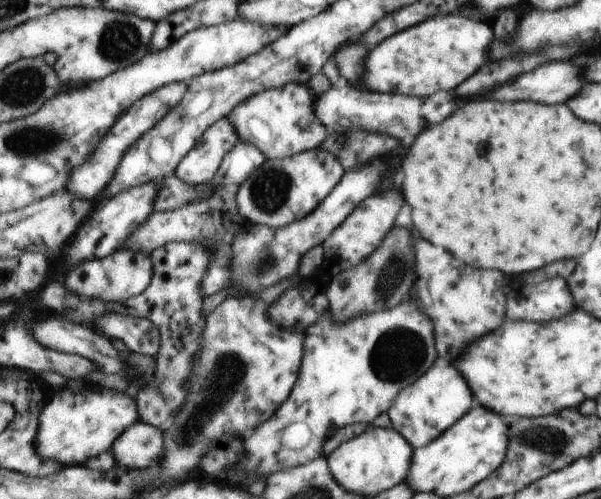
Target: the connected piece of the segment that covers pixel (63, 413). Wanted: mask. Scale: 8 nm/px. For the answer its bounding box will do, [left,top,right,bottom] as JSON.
[38,389,138,465]

